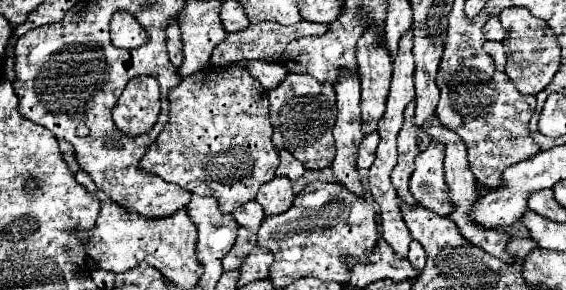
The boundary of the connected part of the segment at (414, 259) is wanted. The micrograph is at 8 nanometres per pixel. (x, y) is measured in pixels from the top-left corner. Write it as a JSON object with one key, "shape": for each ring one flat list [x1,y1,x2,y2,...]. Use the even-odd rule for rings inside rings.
{"shape":[[411,241,407,259,409,259,409,261,413,263,413,267,417,267,419,271,425,267,425,251,423,251,423,247,421,247,417,241]]}

